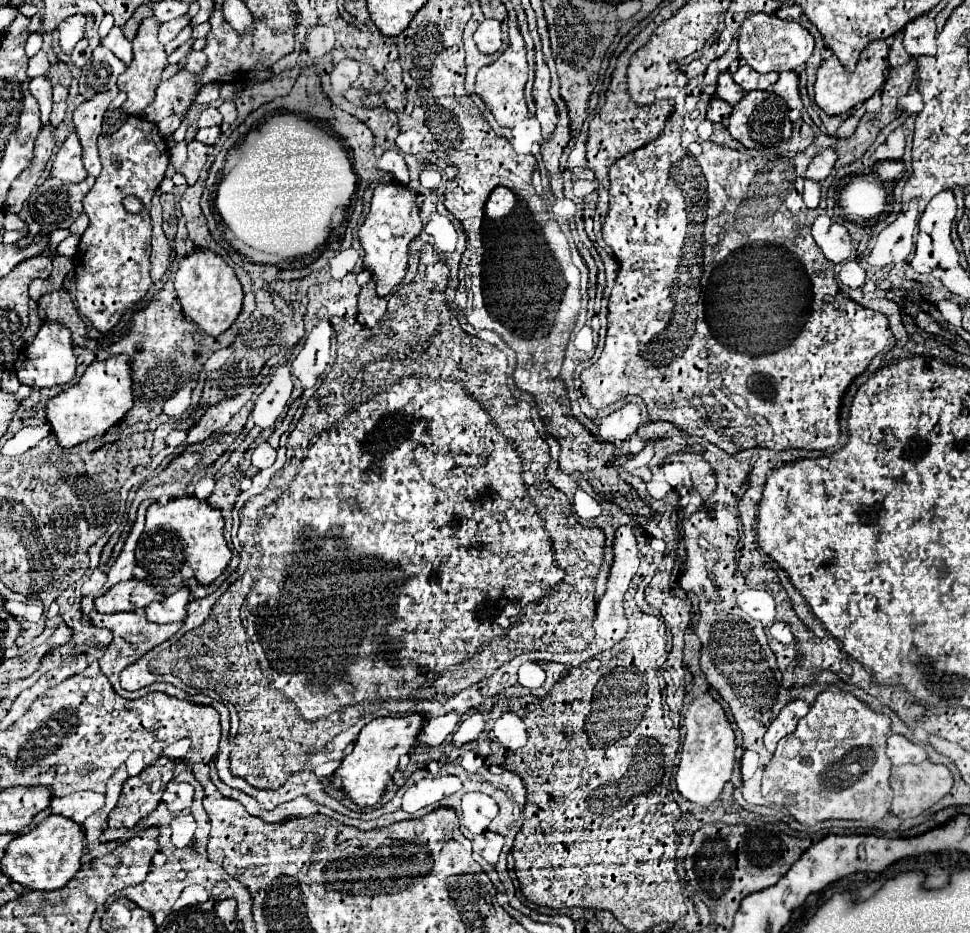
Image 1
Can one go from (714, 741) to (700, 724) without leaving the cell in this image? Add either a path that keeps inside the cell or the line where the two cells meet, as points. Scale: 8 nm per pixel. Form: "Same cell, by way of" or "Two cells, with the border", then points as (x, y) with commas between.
Same cell, by way of (708, 734)

